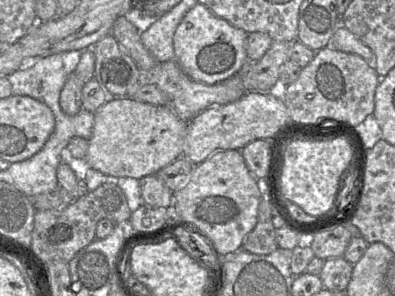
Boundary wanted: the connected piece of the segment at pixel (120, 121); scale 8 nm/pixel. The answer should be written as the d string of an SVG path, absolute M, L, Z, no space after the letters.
M109 97L94 112L94 127L89 139L85 161L89 167L113 177L140 179L156 174L160 169L184 155L184 140L189 121L179 118L170 108L140 102L132 97Z

